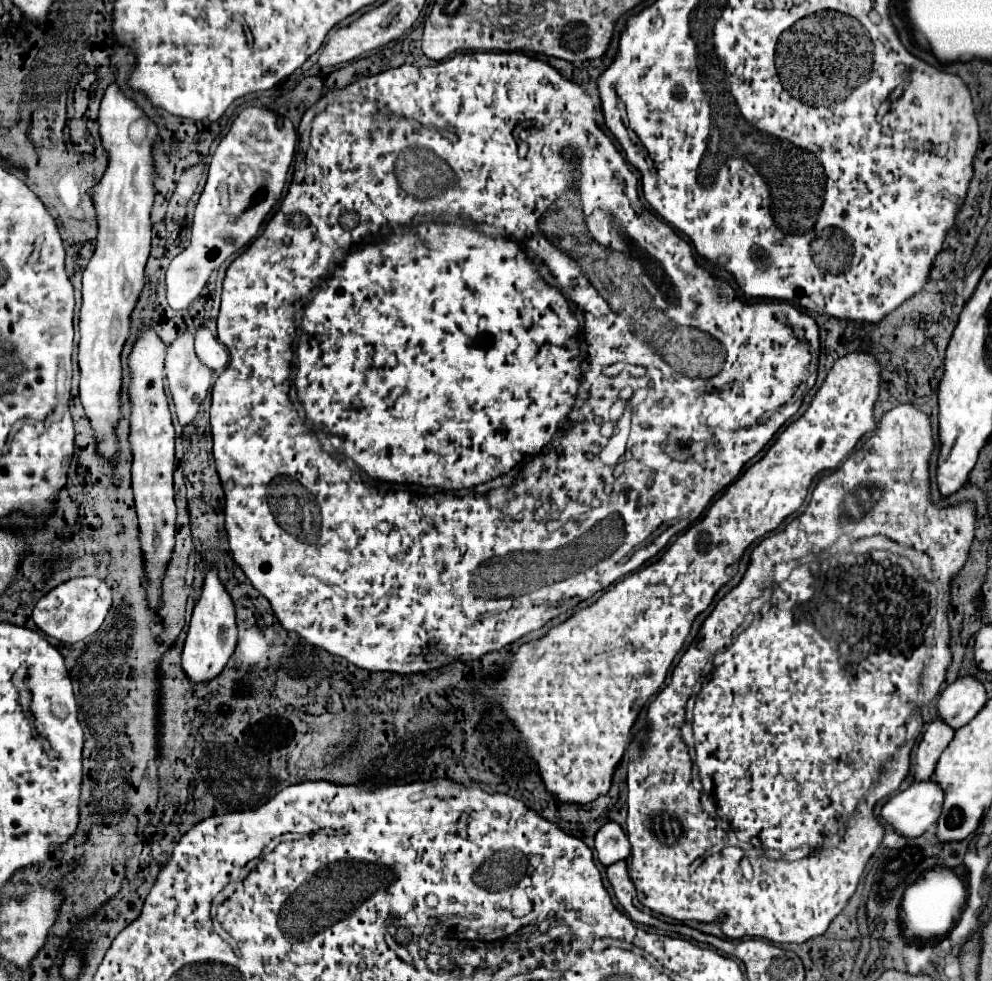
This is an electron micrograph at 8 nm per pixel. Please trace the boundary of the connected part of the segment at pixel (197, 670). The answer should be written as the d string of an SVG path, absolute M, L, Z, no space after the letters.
M217 570L207 572L205 586L199 602L195 604L191 628L187 632L187 640L183 646L183 672L193 684L205 684L219 676L225 668L227 660L231 658L237 644L237 626L235 626L235 612L229 594L225 592L223 584L217 578Z

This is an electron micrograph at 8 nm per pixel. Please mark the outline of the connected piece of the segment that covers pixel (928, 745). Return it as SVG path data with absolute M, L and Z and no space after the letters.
M941 720L931 722L929 728L925 730L917 754L915 754L915 766L911 770L913 774L913 782L925 782L933 776L933 768L941 756L941 752L947 748L947 744L953 740L953 728L949 730L947 724L943 724Z

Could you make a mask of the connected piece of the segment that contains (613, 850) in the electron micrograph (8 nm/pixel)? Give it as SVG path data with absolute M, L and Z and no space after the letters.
M609 822L597 832L595 850L597 850L599 862L603 866L611 866L617 860L627 860L627 856L631 854L631 844L625 832L621 830L621 826L615 822Z

